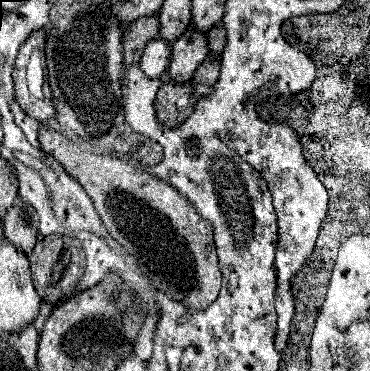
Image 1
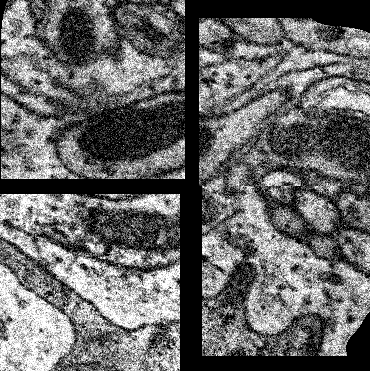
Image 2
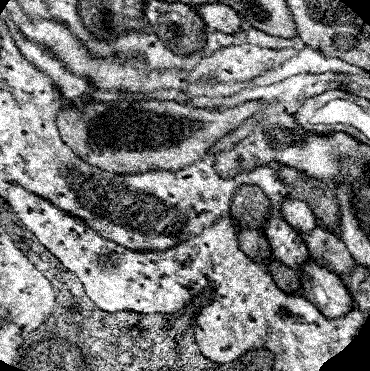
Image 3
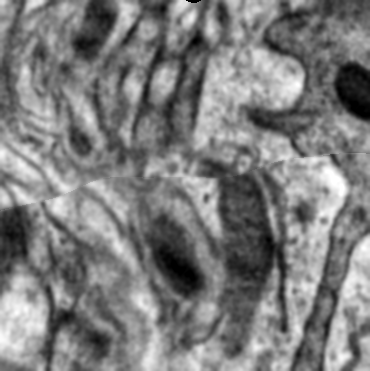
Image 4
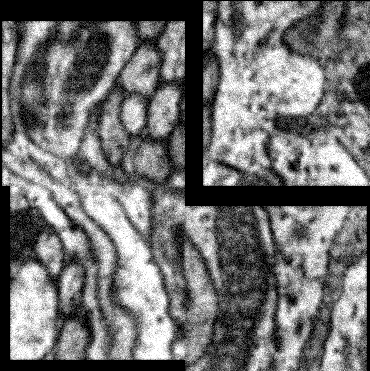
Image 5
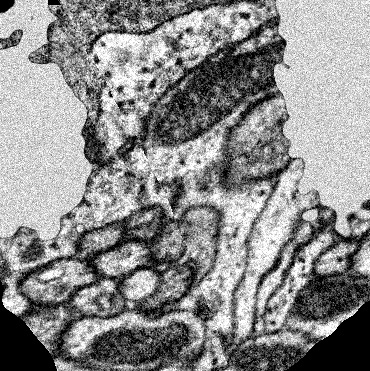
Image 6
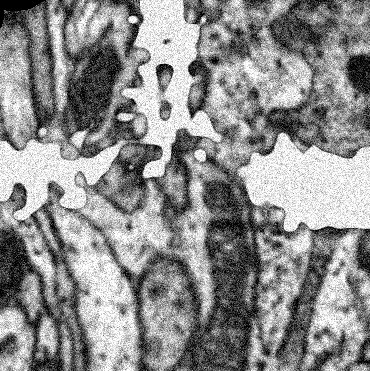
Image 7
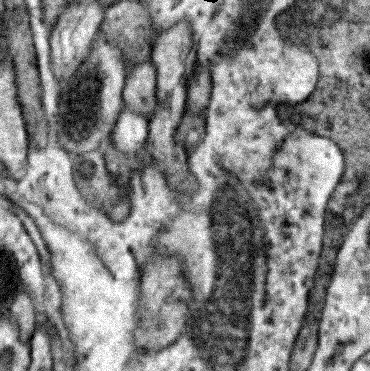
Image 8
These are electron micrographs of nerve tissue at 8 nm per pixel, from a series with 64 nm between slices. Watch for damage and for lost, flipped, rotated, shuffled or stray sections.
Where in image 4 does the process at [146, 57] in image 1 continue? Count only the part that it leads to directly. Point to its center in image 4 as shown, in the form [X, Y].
[134, 83]

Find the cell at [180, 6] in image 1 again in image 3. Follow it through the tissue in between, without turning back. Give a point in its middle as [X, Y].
[325, 248]

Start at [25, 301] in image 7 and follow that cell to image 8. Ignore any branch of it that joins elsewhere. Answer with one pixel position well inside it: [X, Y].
[22, 313]

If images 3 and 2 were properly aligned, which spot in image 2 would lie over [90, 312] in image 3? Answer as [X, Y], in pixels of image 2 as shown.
[112, 337]

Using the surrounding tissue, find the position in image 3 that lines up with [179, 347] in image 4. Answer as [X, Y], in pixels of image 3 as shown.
[55, 82]

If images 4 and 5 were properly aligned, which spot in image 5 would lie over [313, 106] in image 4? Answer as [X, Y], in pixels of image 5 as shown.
[331, 107]

